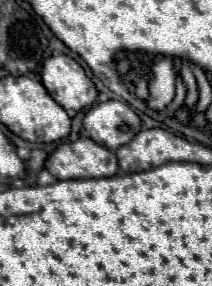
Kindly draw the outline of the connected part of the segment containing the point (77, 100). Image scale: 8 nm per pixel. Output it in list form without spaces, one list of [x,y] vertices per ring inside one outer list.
[[[65,54],[51,56],[43,62],[41,82],[53,100],[57,100],[57,104],[61,104],[65,110],[79,112],[97,100],[93,80],[71,56]]]

